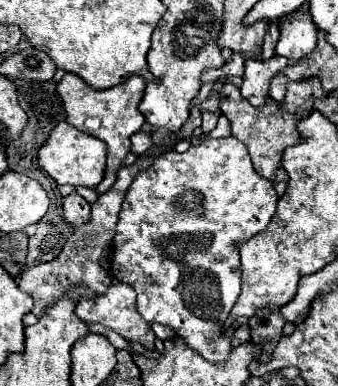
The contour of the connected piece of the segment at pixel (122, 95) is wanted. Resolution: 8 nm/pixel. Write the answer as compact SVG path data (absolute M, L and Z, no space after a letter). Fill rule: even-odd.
M66 73L58 83L58 93L62 97L62 103L68 115L66 121L76 129L102 139L108 145L106 175L104 175L104 181L96 187L98 193L104 193L114 185L116 173L122 167L122 159L130 153L130 135L134 135L144 125L144 117L138 111L144 89L146 89L146 81L140 75L130 75L122 85L116 85L110 89L92 89L82 77L72 73Z

